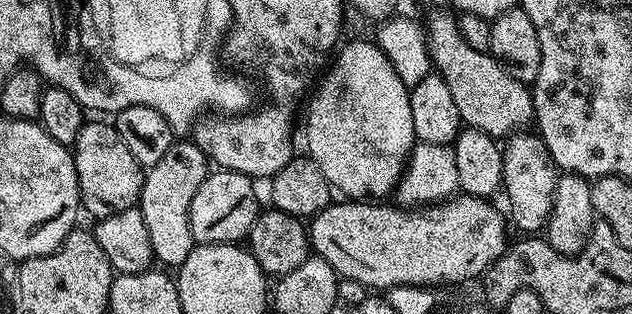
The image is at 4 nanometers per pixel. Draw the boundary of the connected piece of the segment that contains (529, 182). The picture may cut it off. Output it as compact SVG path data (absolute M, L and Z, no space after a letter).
M520 130L506 137L505 143L502 145L502 191L507 192L507 200L511 203L510 223L514 227L516 224L523 231L520 233L539 234L546 229L547 219L550 218L553 210L557 169L541 137L532 133L530 136L529 133L530 131Z

